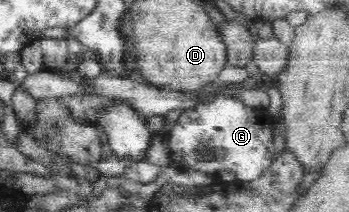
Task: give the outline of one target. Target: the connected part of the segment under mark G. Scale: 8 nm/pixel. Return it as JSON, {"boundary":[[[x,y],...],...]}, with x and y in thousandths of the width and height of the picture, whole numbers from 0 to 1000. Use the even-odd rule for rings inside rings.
{"boundary":[[[616,453],[570,505],[527,514],[501,590],[487,608],[481,698],[499,783],[536,788],[616,825],[659,802],[691,854],[725,854],[754,825],[771,788],[788,689],[779,679],[777,590],[754,580],[725,500],[702,500],[685,467]],[[579,679],[619,698],[619,731],[590,764],[559,722]]]}

